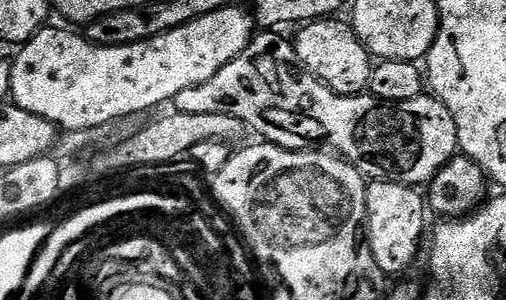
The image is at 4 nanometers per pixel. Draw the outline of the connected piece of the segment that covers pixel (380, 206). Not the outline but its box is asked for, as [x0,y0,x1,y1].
[365,181,428,276]

